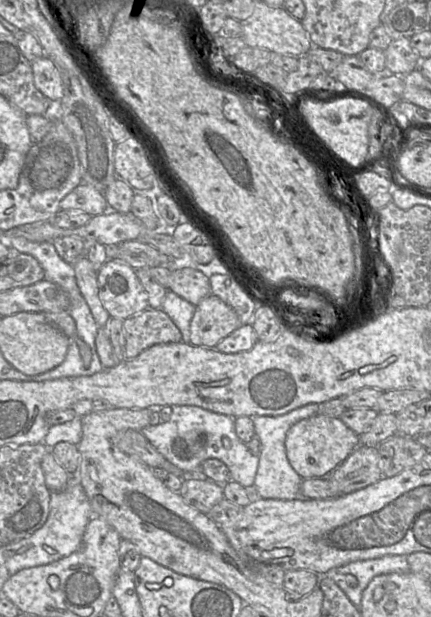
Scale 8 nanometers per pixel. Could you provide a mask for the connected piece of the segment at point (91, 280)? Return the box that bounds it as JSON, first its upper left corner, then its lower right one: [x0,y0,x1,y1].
[74,257,111,328]

